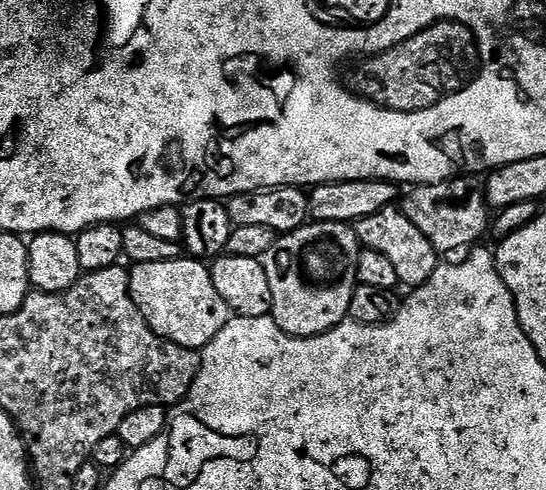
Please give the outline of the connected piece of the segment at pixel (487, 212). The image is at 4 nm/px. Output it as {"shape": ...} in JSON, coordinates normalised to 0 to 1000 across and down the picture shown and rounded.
{"shape":[[[861,357],[833,361],[830,369],[808,369],[797,378],[769,378],[749,388],[751,396],[738,400],[733,410],[733,424],[740,439],[747,439],[747,447],[755,447],[755,455],[762,455],[762,463],[784,486],[784,496],[791,496],[791,504],[804,520],[817,516],[832,516],[837,508],[844,512],[859,510],[863,504],[874,502],[875,492],[901,459],[901,427],[890,408],[890,388],[881,376],[868,371],[870,363]]]}

